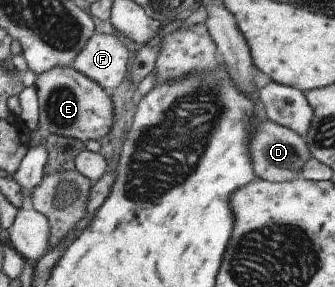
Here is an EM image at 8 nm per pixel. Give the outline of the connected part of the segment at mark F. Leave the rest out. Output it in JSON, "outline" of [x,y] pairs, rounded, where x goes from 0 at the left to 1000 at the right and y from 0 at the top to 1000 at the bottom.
{"outline":[[[281,115],[212,209],[212,230],[328,324],[379,261],[391,185],[379,139],[355,118]]]}

